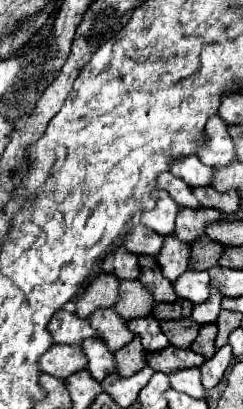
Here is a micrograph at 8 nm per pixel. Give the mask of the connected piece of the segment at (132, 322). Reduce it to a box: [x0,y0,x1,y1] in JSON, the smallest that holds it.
[129,315,169,353]

